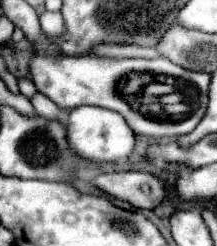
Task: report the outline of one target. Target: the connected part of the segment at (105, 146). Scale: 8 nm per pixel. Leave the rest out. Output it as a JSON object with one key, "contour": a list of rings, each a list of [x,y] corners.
{"contour":[[[79,106],[71,110],[69,120],[67,120],[67,132],[69,132],[69,140],[75,152],[79,152],[85,160],[95,162],[95,164],[121,162],[129,158],[135,146],[135,136],[129,124],[123,120],[123,116],[99,106]]]}

